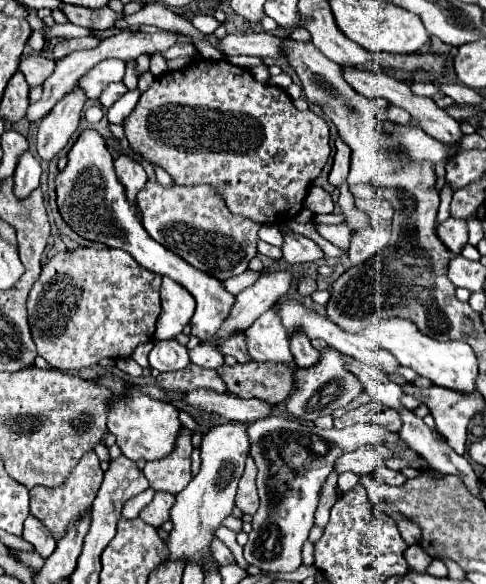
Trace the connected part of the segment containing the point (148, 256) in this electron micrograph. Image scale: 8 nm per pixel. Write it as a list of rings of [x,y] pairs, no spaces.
[[[84,130],[76,144],[68,152],[68,164],[56,174],[56,204],[62,220],[82,238],[92,242],[102,242],[108,248],[122,248],[134,256],[134,260],[150,272],[168,276],[182,284],[196,300],[196,312],[190,320],[192,334],[200,340],[210,340],[222,326],[234,304],[234,296],[224,290],[222,282],[190,266],[186,260],[178,258],[174,252],[166,250],[144,230],[138,210],[126,202],[126,190],[118,182],[112,166],[112,156],[106,150],[104,138],[96,130]]]

